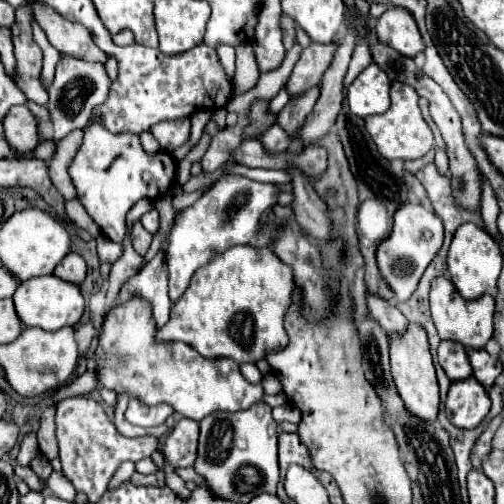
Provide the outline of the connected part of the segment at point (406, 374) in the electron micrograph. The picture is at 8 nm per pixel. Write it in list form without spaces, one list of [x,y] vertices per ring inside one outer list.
[[[409,324],[403,336],[389,336],[389,348],[391,348],[391,374],[405,406],[411,408],[411,414],[419,416],[421,420],[435,420],[439,410],[439,386],[431,362],[427,332],[423,332],[419,324]]]

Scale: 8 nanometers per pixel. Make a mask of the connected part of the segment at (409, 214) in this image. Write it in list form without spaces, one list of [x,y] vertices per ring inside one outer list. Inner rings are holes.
[[[405,204],[395,212],[395,222],[391,236],[383,240],[377,248],[377,264],[383,278],[393,288],[397,300],[407,300],[419,284],[421,274],[431,264],[433,256],[443,244],[443,224],[435,212],[429,212],[423,204]]]

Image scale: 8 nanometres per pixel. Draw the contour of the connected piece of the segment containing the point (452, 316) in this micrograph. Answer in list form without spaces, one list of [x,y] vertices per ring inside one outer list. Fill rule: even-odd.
[[[447,276],[435,278],[431,284],[431,316],[437,326],[441,340],[453,340],[463,344],[465,348],[481,350],[493,338],[493,314],[495,314],[495,300],[489,294],[483,294],[477,300],[463,300],[451,280]]]

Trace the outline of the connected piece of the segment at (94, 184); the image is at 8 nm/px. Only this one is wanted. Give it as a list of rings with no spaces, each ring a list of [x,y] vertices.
[[[99,120],[91,122],[85,128],[83,144],[69,166],[69,176],[73,180],[73,186],[77,188],[81,204],[99,224],[101,232],[113,242],[123,240],[125,216],[131,206],[135,206],[141,198],[153,202],[165,196],[173,186],[175,174],[177,162],[171,154],[155,152],[149,156],[141,148],[139,136],[131,136],[129,132],[123,132],[123,136],[115,136],[113,132],[107,132],[107,128],[99,124]]]

